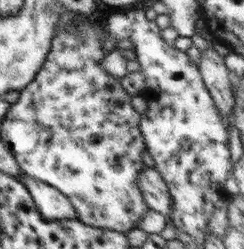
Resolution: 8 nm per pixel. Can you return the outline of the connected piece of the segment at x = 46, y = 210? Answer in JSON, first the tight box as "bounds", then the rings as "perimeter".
{"bounds":[19,175,77,220],"perimeter":[[[20,175],[19,180],[31,194],[40,214],[49,220],[77,220],[76,212],[64,194],[60,190],[36,180],[30,175]]]}

